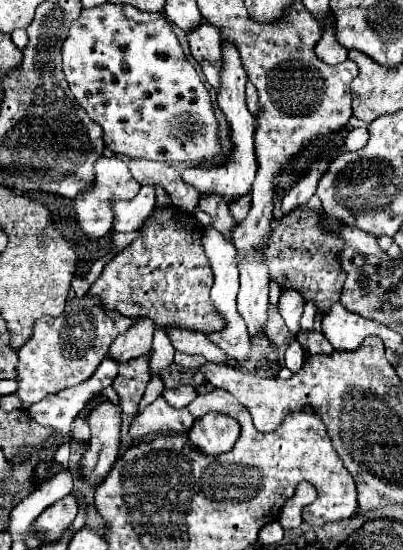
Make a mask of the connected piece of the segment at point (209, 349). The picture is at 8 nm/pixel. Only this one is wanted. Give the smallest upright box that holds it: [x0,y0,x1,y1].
[167,330,229,366]

